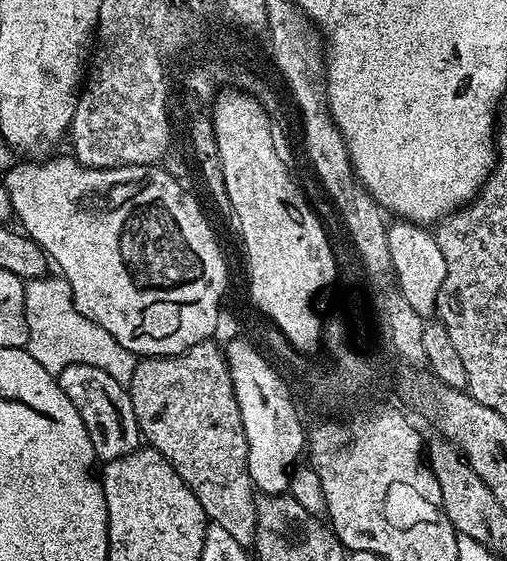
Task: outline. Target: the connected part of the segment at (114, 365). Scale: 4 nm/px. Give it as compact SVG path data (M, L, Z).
M46 275L25 281L25 318L29 327L29 338L25 348L33 356L35 363L43 363L43 367L47 367L49 373L56 375L63 371L63 367L87 363L87 367L99 367L99 371L107 371L107 375L111 375L115 383L124 386L128 386L131 375L135 375L135 367L139 360L137 354L127 351L127 347L123 347L119 339L112 337L108 331L103 331L99 323L91 323L87 315L78 311L71 295L71 283L67 283L65 277Z

